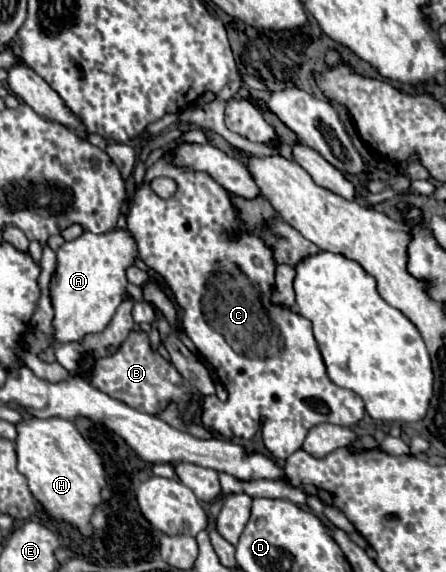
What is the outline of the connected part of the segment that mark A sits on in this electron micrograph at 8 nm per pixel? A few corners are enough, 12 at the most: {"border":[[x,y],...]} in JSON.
{"border":[[128,230],[58,250],[52,342],[82,342],[126,298]]}

